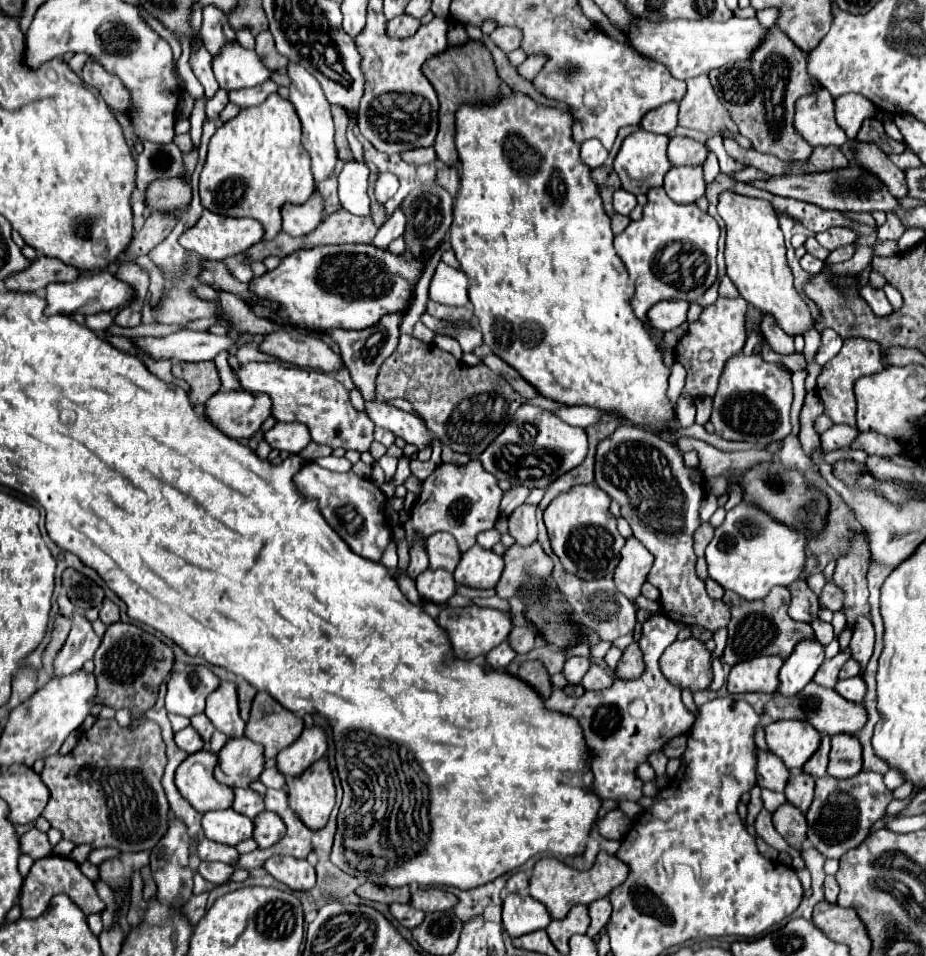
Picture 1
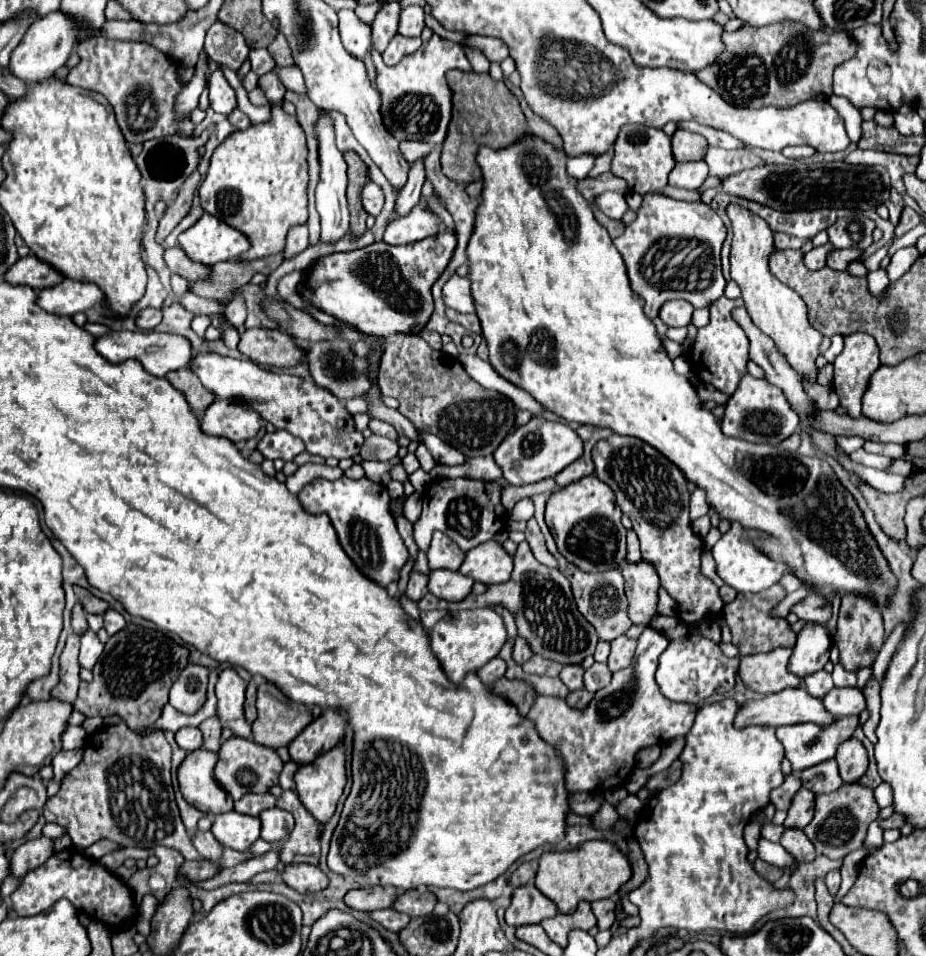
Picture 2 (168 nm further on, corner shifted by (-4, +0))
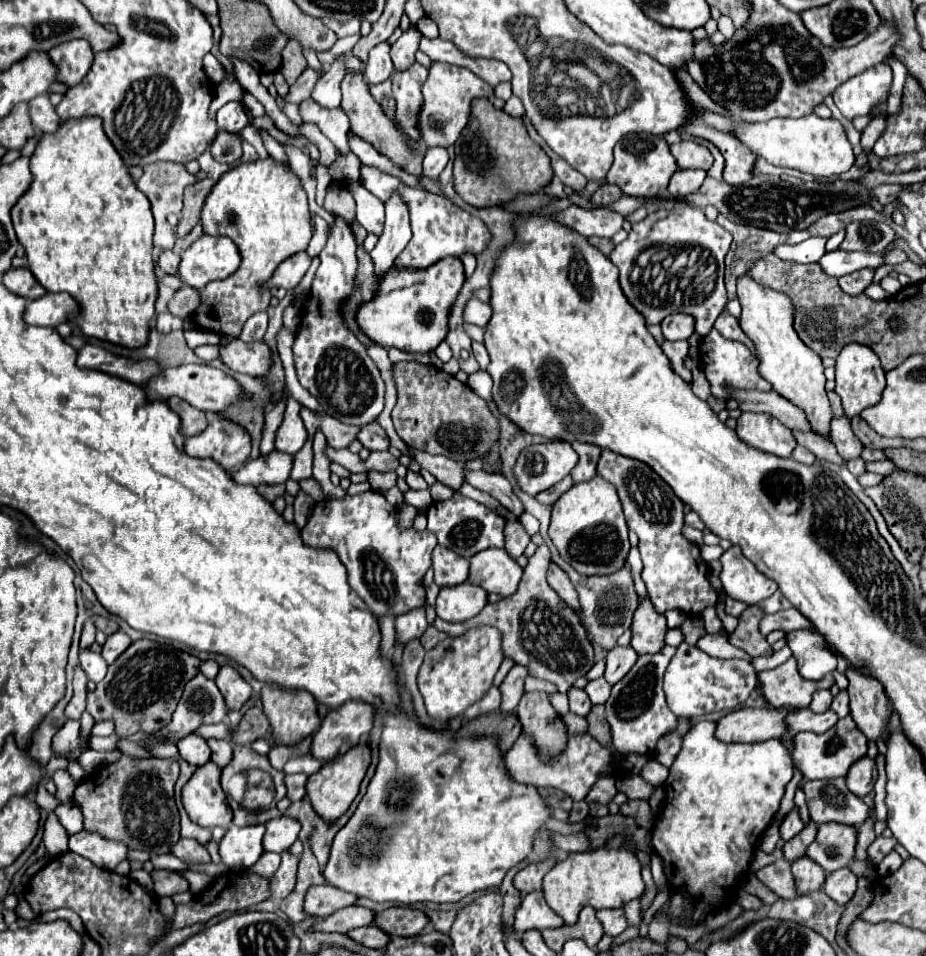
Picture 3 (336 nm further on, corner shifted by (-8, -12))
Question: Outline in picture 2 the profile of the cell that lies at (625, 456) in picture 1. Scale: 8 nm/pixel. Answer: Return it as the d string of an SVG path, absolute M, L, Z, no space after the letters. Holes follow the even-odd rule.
M611 435L595 443L593 463L595 475L615 491L617 505L631 519L641 543L643 561L655 567L661 587L679 603L679 617L687 625L693 625L711 613L719 613L723 609L719 589L699 569L703 541L691 531L689 491L683 473L651 445L621 435Z

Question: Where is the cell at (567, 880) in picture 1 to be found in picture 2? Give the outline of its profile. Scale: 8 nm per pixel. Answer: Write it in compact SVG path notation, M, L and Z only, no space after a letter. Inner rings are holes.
M585 841L569 851L547 851L539 859L539 871L535 885L543 891L559 909L559 913L573 913L581 899L597 901L613 897L621 885L631 879L629 859L609 841Z

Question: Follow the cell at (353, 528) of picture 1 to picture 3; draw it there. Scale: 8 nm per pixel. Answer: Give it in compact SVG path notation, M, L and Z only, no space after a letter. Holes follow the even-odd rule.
M377 491L343 499L323 499L313 507L301 537L311 547L331 547L347 567L351 589L365 601L377 617L401 615L425 605L425 589L421 579L431 567L431 551L437 539L431 531L399 529L395 507Z

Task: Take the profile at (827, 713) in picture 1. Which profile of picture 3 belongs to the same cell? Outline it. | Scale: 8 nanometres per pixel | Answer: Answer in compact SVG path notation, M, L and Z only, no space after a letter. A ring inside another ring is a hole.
M735 709L727 717L723 717L717 725L717 737L727 743L757 743L767 741L773 737L787 735L787 721L785 717L793 709Z

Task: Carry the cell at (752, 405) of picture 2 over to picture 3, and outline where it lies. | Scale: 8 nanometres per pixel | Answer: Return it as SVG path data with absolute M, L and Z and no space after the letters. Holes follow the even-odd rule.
M743 411L737 419L737 435L743 443L777 457L789 457L797 445L793 431L769 413Z

